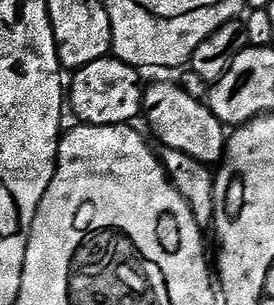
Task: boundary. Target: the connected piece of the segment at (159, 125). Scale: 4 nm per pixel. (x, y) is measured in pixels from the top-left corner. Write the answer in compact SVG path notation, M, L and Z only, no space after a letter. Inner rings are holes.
M179 82L151 83L144 88L143 118L148 118L148 127L160 138L161 148L178 149L178 153L186 153L186 157L194 157L194 161L216 165L223 160L228 149L229 132L225 124L214 117L207 102L190 97Z

